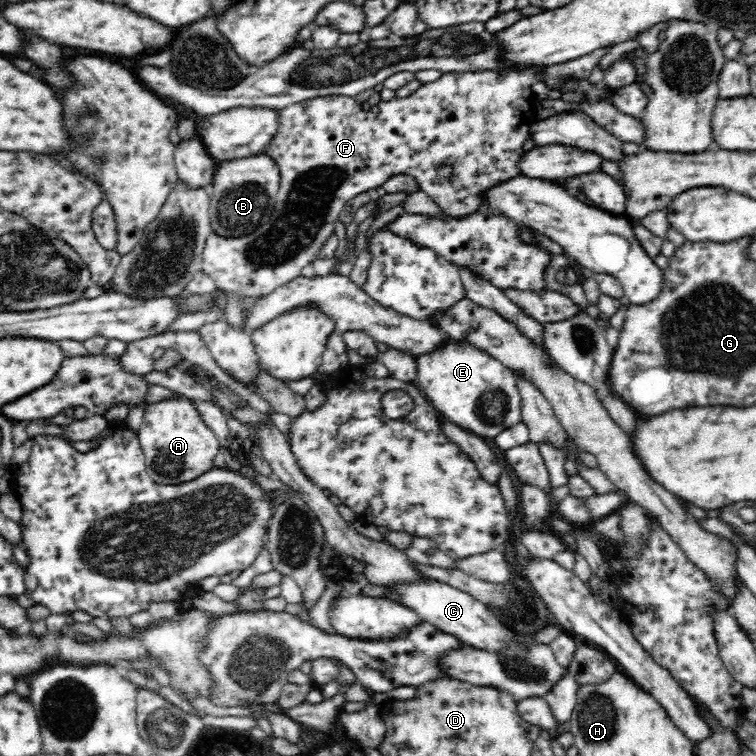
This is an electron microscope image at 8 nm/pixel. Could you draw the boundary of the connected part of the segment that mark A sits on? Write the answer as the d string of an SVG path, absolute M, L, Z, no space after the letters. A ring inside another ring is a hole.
M172 396L145 408L142 425L137 434L145 455L147 473L158 484L190 482L214 468L214 459L220 446L212 430L202 421L194 404L190 398Z

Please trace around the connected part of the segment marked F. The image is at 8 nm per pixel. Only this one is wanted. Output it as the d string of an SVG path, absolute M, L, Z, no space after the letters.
M530 68L529 70L478 70L478 72L443 73L436 81L421 84L410 96L404 98L396 96L388 101L381 100L378 104L370 107L359 105L354 97L332 95L317 96L302 102L295 102L286 108L281 108L278 113L278 130L275 132L270 144L264 148L264 153L272 157L276 164L278 164L278 167L280 167L281 184L274 208L270 214L266 215L265 221L248 236L230 238L220 236L212 231L206 239L205 247L203 248L202 270L212 278L217 288L225 291L226 294L249 296L250 298L266 296L274 292L275 288L289 283L297 276L300 276L302 268L313 262L318 250L324 246L328 236L333 234L334 223L339 220L340 211L348 200L358 196L358 194L382 187L387 180L390 180L390 176L396 176L396 174L412 176L414 180L418 181L421 191L431 196L441 210L452 217L458 217L459 219L476 212L484 204L484 194L490 191L490 188L493 188L494 185L506 183L507 180L520 175L518 160L520 160L520 156L523 154L522 147L529 136L529 126L532 122L536 122L531 108L532 100L536 99L532 93L532 85L538 82L535 70L536 68Z

